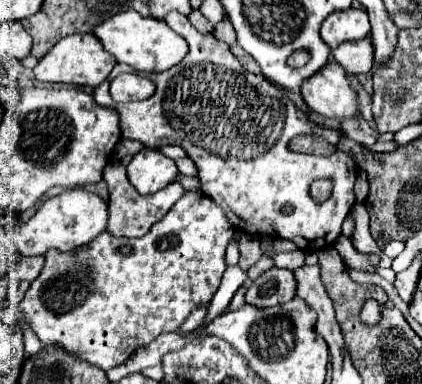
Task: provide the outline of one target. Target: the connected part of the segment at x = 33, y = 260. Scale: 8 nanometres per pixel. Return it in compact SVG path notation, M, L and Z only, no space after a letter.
M20 257L16 267L16 281L34 281L44 267L44 257Z

